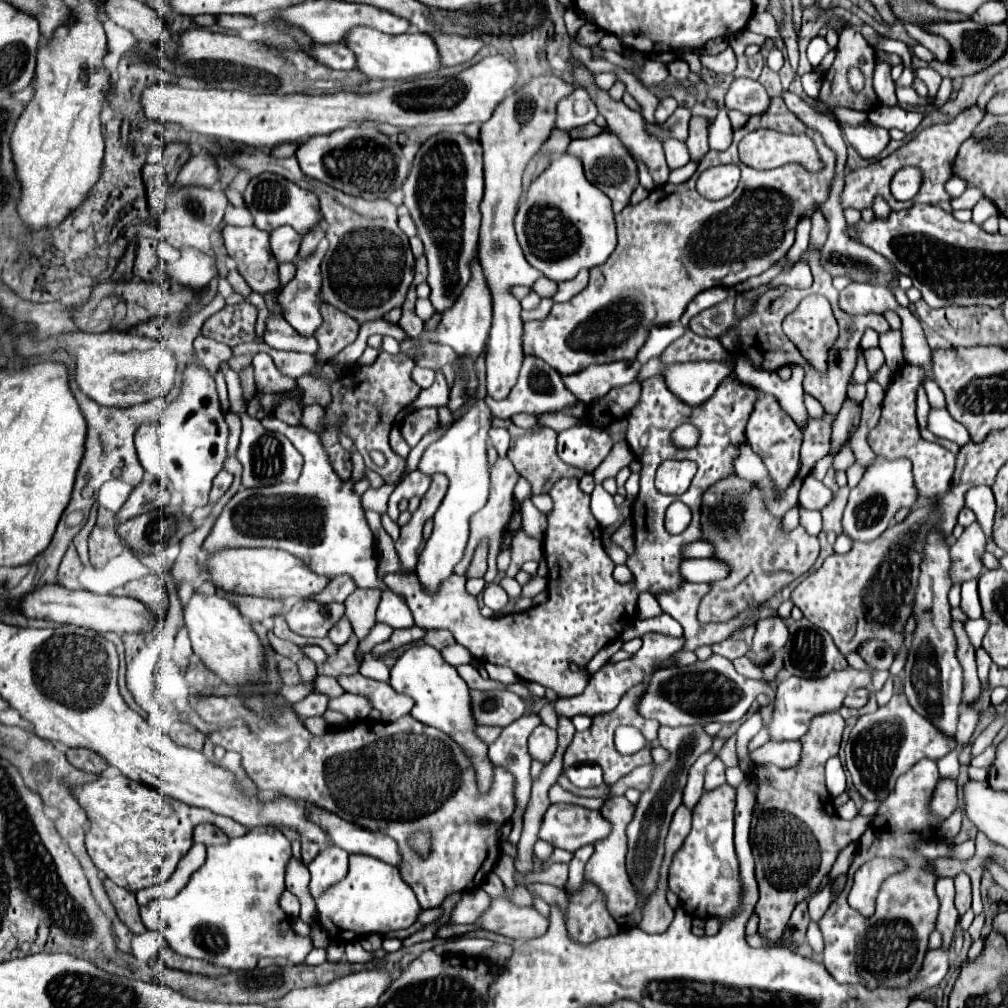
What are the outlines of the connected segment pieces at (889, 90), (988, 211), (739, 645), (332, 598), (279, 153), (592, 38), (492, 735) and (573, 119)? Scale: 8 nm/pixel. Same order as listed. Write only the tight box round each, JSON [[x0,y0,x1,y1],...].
[[874,50,896,106],[972,198,998,226],[711,637,750,661],[312,576,356,604],[270,142,296,158],[576,22,604,46],[476,726,502,744],[556,88,598,130]]

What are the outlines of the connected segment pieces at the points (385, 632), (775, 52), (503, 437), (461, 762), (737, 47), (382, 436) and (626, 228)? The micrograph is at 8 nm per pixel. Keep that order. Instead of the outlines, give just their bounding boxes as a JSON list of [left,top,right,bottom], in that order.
[[356,622,394,662],[767,47,784,72],[488,428,510,458],[188,692,514,908],[729,29,766,56],[320,353,421,484],[522,96,836,376]]

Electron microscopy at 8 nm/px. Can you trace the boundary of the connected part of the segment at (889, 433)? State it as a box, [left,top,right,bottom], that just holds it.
[868,364,954,498]

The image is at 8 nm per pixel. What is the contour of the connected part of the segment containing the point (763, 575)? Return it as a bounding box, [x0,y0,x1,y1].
[698,474,820,622]

